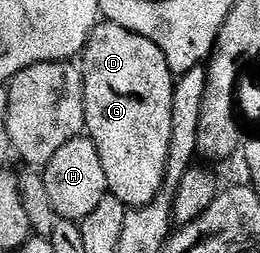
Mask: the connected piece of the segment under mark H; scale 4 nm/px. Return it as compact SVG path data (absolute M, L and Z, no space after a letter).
M87 136L70 140L60 148L43 167L42 173L44 173L44 190L48 193L48 202L52 205L53 212L68 222L83 223L109 193L106 172L102 168L98 148Z

